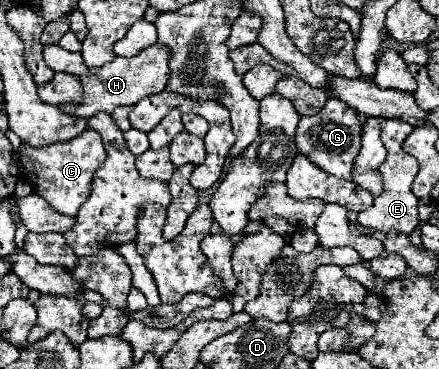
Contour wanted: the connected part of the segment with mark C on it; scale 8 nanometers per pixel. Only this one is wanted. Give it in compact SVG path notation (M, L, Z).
M84 130L70 142L58 142L42 148L22 144L18 148L20 180L28 182L36 194L46 198L54 210L66 216L76 216L78 208L88 200L94 172L102 166L104 160L106 148L102 144L102 136L94 130Z

